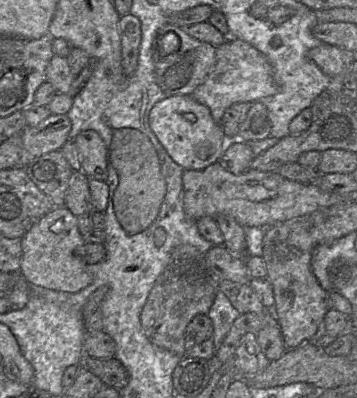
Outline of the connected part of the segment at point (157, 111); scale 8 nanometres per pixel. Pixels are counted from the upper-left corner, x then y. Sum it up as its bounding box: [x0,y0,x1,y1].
[149,95,227,170]

